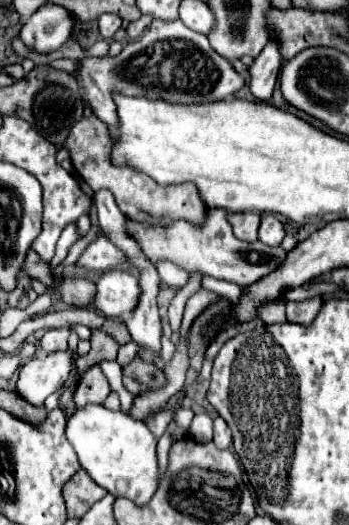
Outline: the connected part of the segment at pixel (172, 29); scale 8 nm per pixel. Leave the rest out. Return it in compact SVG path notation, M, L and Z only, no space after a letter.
M155 19L151 29L147 29L137 41L127 43L117 57L105 55L83 59L79 79L83 81L85 97L89 99L93 113L111 127L117 125L115 103L111 99L113 91L165 99L169 103L205 103L227 99L245 85L245 79L233 69L233 65L209 47L207 37L185 27L181 19Z

